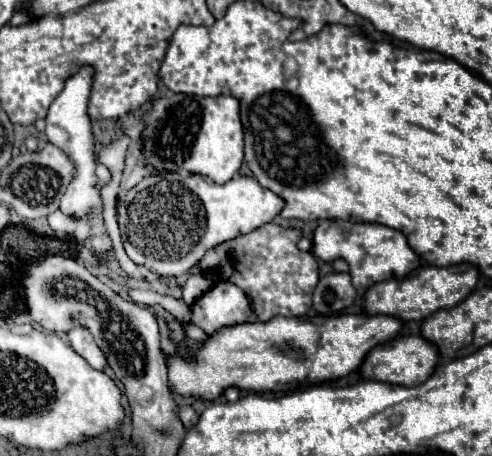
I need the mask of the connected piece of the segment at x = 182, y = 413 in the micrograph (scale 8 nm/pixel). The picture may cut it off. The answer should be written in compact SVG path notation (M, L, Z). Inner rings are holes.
M180 405L178 406L178 416L187 428L194 426L197 418L199 417L192 407Z

